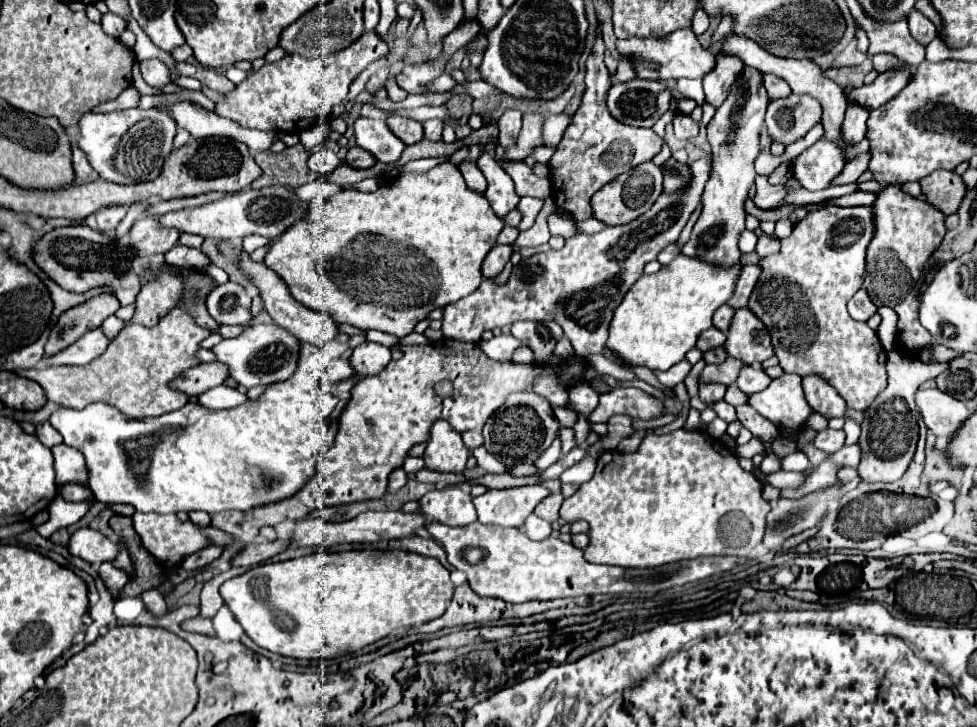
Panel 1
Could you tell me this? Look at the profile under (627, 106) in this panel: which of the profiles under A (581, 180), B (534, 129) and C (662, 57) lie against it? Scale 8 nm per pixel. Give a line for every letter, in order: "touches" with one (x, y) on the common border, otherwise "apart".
A: touches (615, 118)
B: apart
C: touches (650, 79)

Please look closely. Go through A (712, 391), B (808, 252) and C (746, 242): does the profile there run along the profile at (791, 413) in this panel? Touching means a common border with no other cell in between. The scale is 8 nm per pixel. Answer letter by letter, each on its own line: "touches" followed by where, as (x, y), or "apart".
A: apart
B: touches (794, 374)
C: apart

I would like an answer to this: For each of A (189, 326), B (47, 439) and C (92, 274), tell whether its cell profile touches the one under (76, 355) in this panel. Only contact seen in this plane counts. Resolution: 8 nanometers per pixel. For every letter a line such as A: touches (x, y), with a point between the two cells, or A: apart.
A: touches (81, 364)
B: apart
C: apart

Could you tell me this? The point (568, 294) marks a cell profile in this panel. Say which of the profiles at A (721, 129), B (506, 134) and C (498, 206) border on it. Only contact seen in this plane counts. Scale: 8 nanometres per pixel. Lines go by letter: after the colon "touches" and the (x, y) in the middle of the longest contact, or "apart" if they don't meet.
A: touches (708, 179)
B: apart
C: apart

